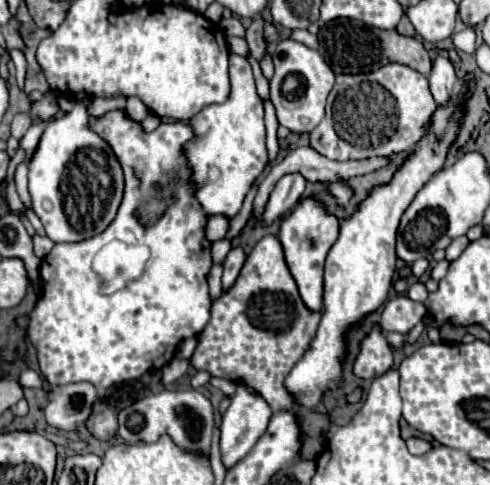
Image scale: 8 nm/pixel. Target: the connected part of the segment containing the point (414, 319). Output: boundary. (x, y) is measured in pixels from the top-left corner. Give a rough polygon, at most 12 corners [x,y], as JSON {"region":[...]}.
{"region":[[407,295],[389,299],[381,313],[385,331],[407,335],[425,315],[425,305]]}

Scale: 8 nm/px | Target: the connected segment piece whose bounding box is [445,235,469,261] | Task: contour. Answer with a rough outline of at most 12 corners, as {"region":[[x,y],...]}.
{"region":[[465,235],[453,239],[445,249],[445,259],[455,261],[463,253],[469,239]]}

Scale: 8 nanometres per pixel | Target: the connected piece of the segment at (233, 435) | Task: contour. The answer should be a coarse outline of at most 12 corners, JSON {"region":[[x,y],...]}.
{"region":[[243,385],[221,419],[221,461],[235,467],[273,417]]}

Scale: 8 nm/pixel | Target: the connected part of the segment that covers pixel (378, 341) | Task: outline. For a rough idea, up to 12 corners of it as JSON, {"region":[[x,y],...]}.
{"region":[[373,325],[359,345],[353,373],[375,379],[393,365],[385,331]]}

